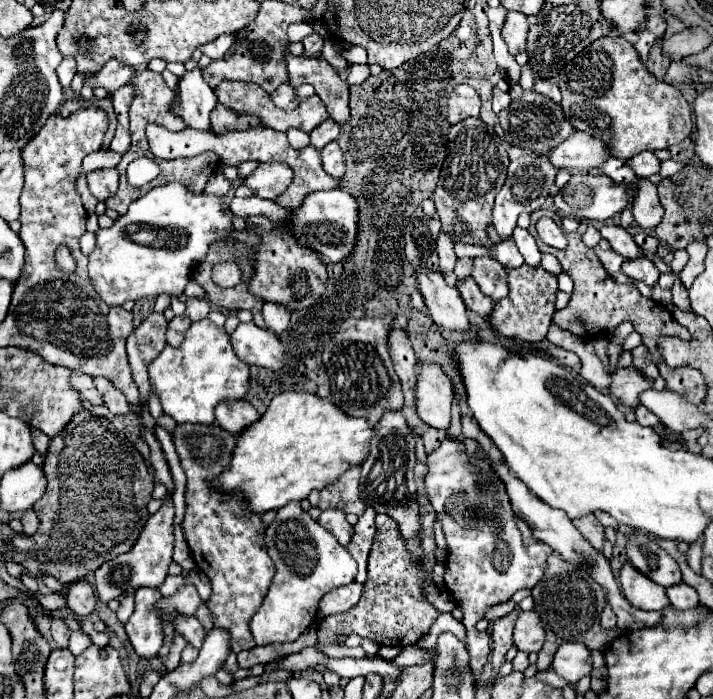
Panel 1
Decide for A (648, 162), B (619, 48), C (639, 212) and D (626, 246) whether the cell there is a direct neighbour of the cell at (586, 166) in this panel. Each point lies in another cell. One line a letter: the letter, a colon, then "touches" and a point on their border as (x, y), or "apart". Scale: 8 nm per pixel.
A: apart
B: touches (595, 138)
C: apart
D: apart

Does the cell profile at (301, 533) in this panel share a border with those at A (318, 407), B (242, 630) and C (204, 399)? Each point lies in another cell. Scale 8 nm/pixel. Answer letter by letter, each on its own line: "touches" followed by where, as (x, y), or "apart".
A: touches (288, 503)
B: touches (267, 588)
C: apart

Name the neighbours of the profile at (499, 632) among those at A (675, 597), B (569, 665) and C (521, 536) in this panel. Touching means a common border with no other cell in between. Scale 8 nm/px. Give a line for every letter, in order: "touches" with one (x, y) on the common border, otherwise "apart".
A: apart
B: apart
C: touches (490, 644)

